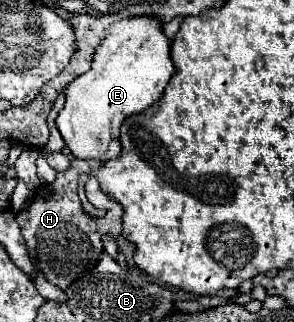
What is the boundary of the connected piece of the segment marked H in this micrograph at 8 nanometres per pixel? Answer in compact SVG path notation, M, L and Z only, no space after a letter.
M74 159L70 169L56 175L54 183L40 187L32 197L32 205L16 217L34 265L44 273L44 277L52 285L60 287L62 291L98 263L104 251L102 237L110 235L116 241L116 237L122 231L122 209L110 209L110 215L102 219L90 219L88 215L82 213L76 181L80 173L98 169L100 165L102 161L98 159L88 159L88 161Z

